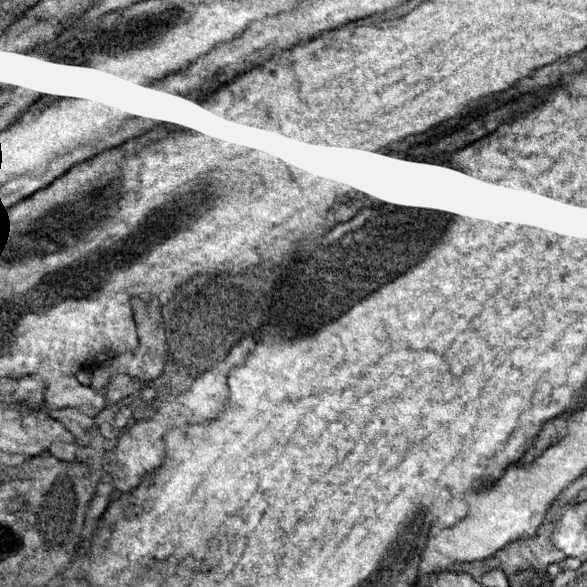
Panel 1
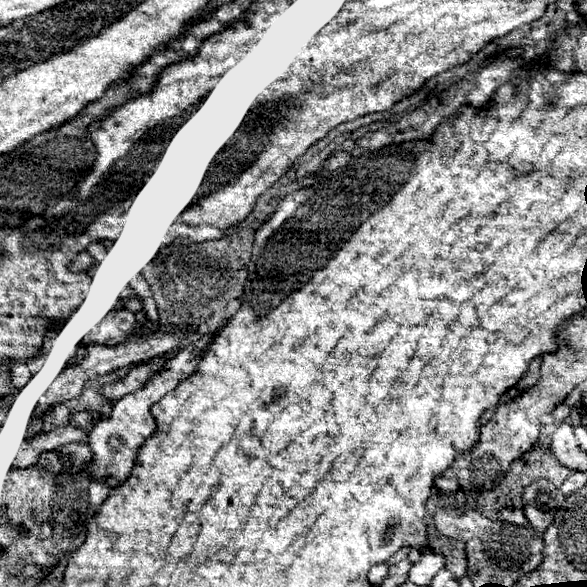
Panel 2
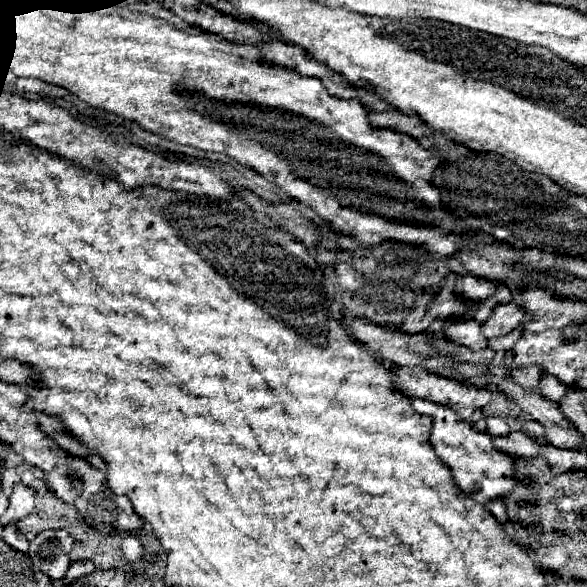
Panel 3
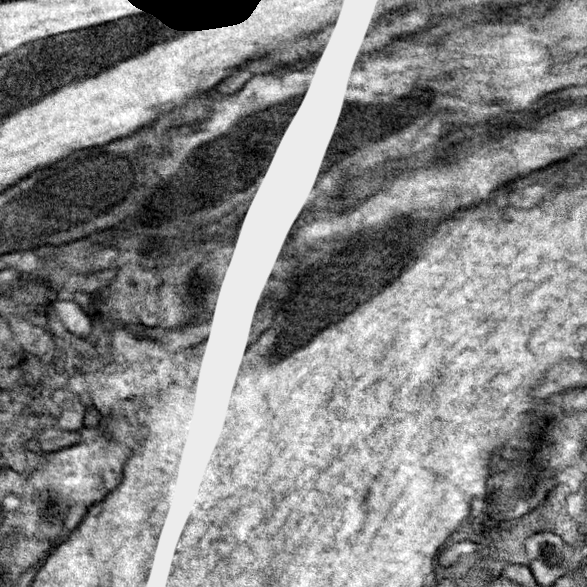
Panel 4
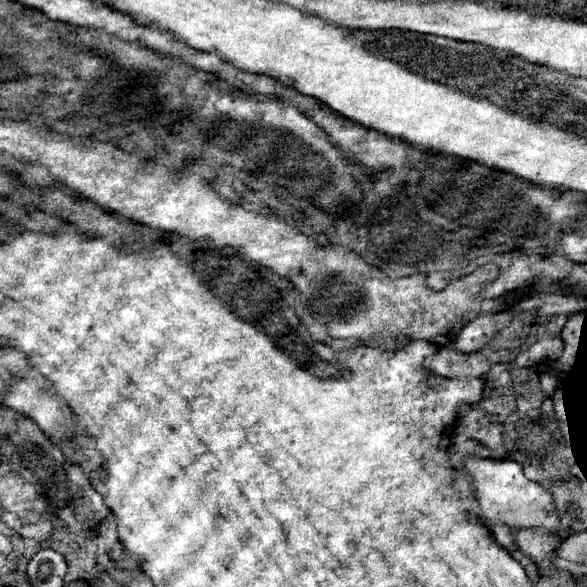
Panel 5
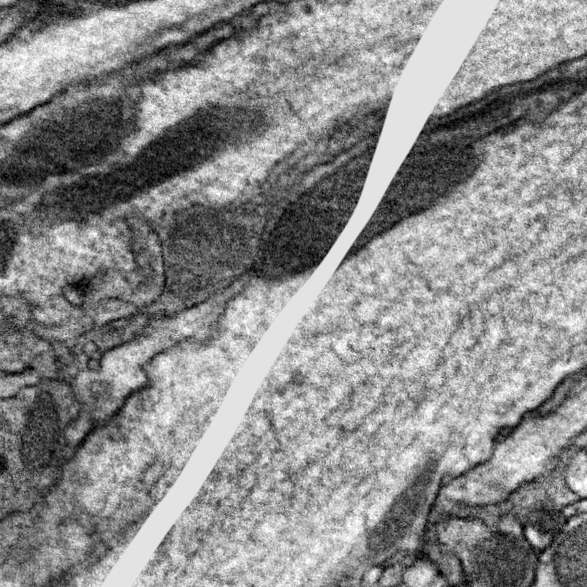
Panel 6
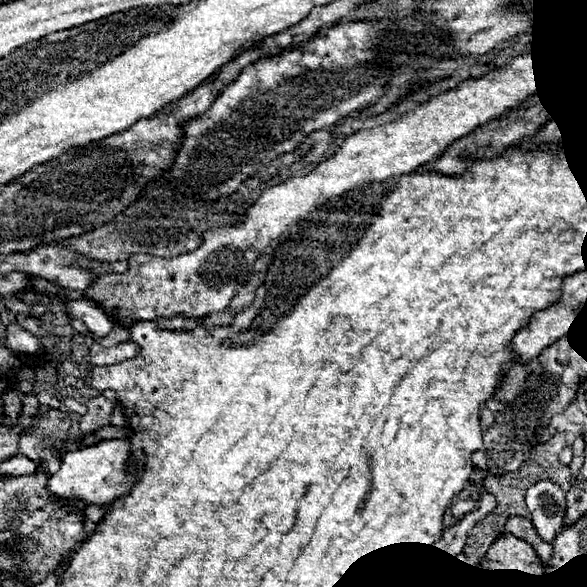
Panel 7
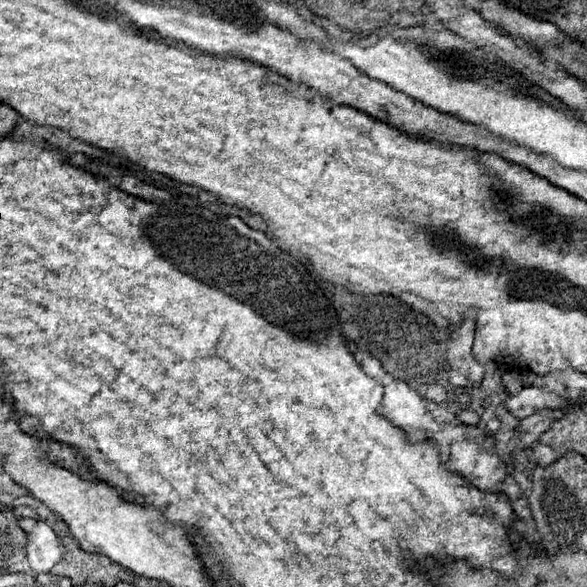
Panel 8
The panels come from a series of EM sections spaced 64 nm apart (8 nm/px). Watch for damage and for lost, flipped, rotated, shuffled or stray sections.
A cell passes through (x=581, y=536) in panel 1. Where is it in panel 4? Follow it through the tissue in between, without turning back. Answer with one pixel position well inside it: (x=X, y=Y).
(x=576, y=503)

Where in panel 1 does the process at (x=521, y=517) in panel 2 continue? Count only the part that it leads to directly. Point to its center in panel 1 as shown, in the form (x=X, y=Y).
(x=497, y=579)

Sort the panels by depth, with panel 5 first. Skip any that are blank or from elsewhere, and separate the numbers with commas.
5, 7, 4, 3, 2, 6, 1, 8

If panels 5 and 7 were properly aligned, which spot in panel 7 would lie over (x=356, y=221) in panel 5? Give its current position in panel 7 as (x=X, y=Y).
(x=195, y=194)

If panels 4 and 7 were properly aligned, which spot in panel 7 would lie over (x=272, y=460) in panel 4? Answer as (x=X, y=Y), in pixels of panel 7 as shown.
(x=271, y=434)

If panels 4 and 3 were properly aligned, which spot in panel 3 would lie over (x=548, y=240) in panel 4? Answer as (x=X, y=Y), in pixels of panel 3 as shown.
(x=61, y=232)

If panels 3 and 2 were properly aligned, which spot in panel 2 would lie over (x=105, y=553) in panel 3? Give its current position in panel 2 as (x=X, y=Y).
(x=486, y=506)

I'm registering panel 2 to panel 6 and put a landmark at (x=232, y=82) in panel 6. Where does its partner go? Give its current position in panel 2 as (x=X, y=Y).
(x=178, y=104)

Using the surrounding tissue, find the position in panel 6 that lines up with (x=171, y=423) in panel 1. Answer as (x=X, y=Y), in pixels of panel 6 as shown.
(x=162, y=348)

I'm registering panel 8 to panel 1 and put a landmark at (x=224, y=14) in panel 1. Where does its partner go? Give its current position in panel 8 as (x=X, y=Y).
(x=375, y=52)

